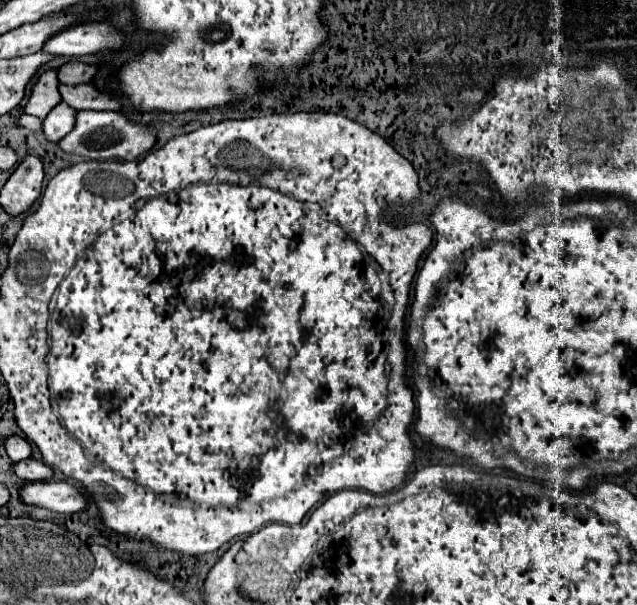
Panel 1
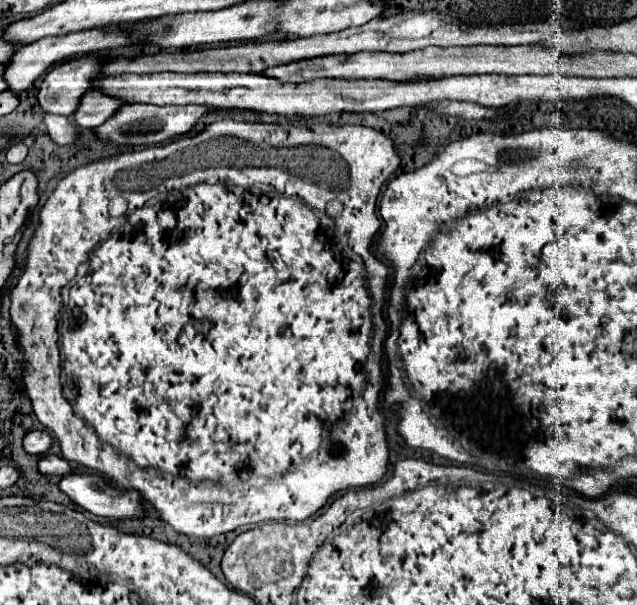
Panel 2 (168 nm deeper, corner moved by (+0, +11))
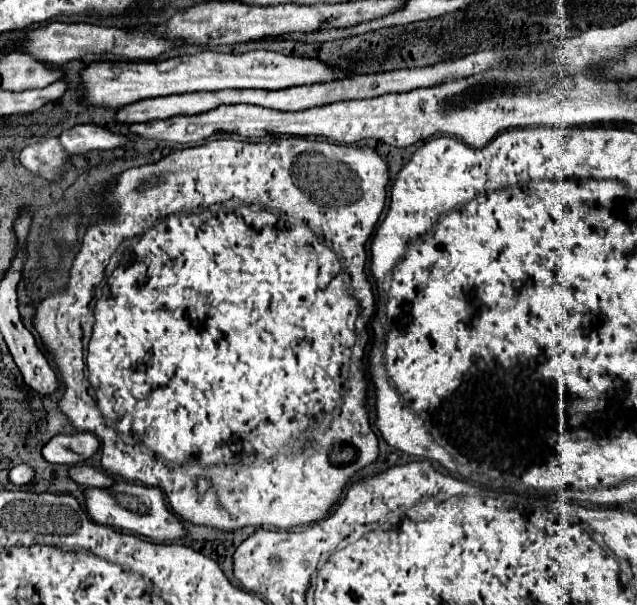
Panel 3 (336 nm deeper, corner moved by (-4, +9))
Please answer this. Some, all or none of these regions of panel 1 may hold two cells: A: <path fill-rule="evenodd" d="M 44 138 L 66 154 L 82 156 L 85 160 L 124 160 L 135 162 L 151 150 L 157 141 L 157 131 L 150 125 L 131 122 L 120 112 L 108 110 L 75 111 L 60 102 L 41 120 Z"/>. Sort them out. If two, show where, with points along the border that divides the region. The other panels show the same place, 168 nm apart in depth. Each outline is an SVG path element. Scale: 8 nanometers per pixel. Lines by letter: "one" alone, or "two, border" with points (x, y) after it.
A: two, border (77, 112), (74, 115), (73, 127), (55, 142)

